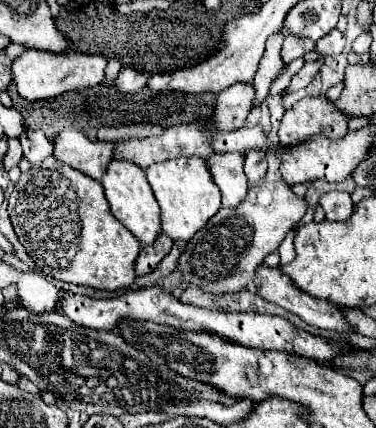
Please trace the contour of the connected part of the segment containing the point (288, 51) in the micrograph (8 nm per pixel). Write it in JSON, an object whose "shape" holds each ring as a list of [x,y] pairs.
{"shape":[[[285,35],[281,57],[285,63],[291,63],[297,57],[303,57],[306,53],[313,51],[315,42],[309,38],[297,37],[297,35]]]}

